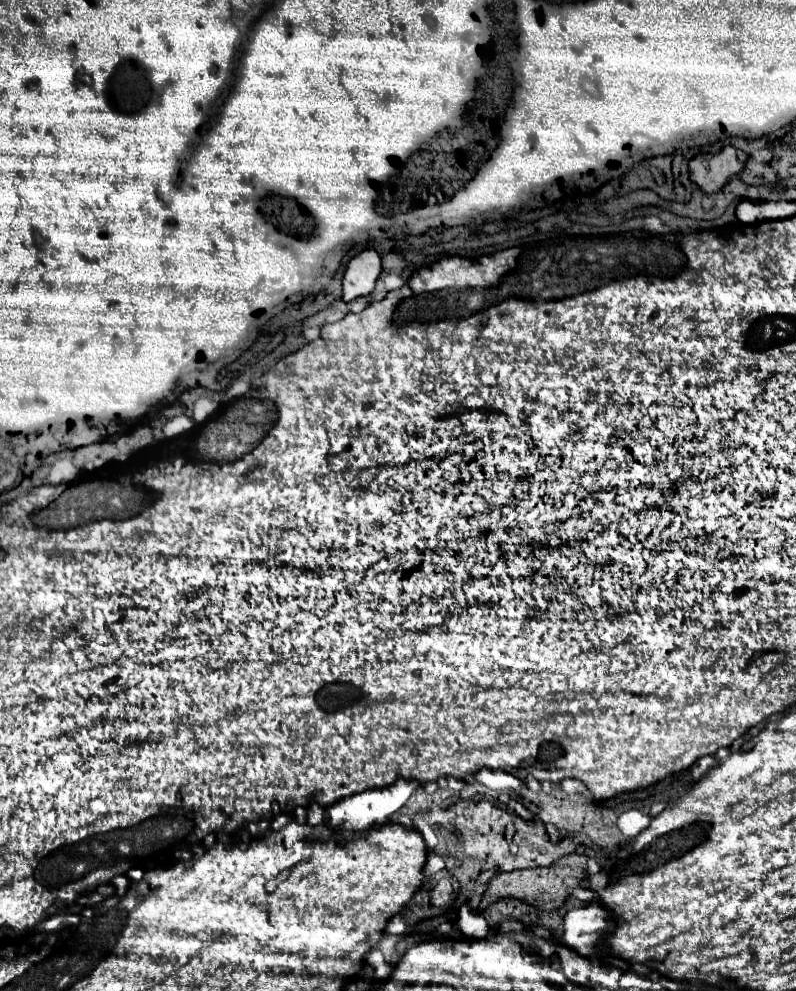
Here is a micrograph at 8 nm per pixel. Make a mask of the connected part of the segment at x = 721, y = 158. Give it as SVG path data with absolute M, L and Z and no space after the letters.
M724 147L720 153L716 155L698 155L690 161L690 179L704 191L704 193L716 193L720 191L730 177L738 175L744 165L748 161L748 153L740 151L740 149L734 149L734 147Z

